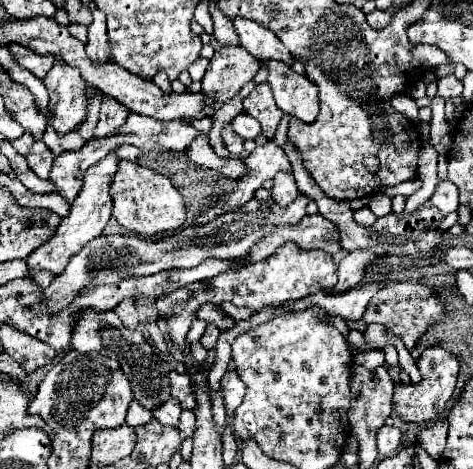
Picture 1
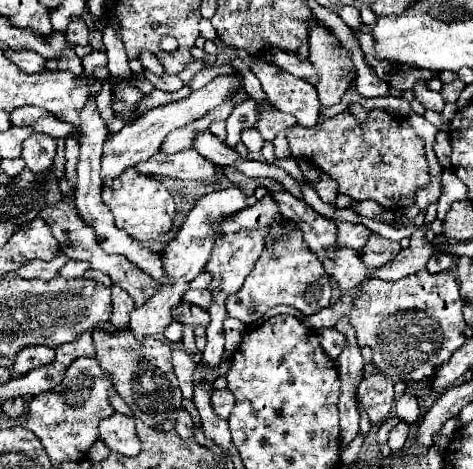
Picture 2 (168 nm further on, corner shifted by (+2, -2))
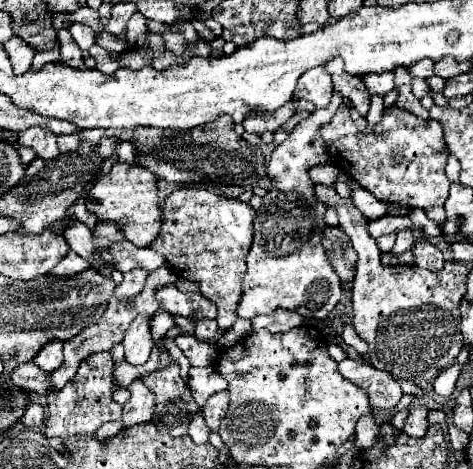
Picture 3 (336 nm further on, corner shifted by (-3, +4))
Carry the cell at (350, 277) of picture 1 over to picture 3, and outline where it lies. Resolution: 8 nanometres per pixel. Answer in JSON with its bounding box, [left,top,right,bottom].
[390,232,414,254]

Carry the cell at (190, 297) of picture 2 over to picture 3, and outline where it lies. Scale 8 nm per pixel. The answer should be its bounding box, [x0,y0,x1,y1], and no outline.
[94,224,122,242]

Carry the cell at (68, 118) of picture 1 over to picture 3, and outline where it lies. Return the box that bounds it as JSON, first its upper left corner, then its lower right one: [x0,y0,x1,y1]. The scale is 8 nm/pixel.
[58,30,84,68]

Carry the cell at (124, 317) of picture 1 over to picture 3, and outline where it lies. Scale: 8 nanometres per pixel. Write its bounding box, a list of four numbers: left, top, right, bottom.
[114,268,148,300]

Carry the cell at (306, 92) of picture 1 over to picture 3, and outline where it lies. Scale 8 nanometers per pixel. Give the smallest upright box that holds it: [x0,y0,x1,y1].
[294,66,332,108]

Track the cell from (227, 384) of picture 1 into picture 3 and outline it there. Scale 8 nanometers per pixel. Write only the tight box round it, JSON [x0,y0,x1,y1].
[202,390,230,430]

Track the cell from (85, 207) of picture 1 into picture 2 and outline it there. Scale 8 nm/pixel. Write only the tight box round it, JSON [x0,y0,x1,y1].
[101,78,233,178]

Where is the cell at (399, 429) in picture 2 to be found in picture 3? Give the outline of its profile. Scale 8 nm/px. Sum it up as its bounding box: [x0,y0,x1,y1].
[402,406,428,438]

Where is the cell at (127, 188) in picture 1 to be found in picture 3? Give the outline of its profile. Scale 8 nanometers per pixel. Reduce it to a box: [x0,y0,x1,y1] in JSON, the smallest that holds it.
[86,162,162,248]

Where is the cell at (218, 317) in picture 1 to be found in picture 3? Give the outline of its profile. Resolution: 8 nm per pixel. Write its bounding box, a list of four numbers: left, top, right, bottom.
[156,284,216,320]

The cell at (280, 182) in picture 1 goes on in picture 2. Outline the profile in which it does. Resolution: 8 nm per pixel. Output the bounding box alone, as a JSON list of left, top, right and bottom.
[203,194,279,366]

